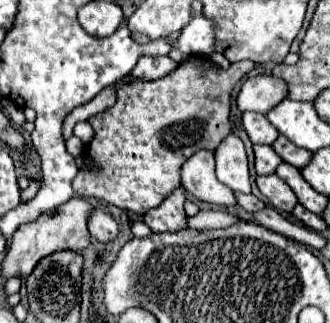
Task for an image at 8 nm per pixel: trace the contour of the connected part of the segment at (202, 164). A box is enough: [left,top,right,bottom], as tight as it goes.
[181,150,235,206]

